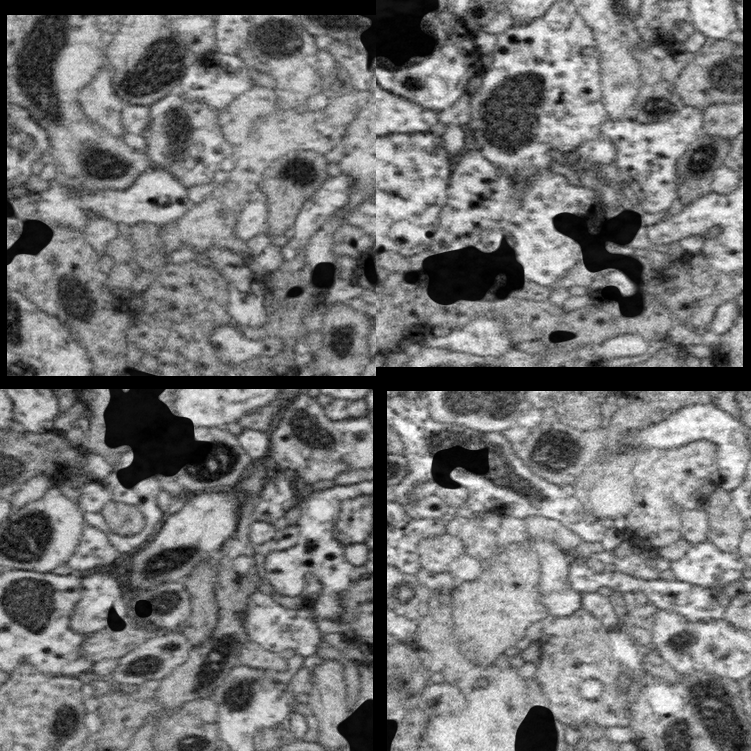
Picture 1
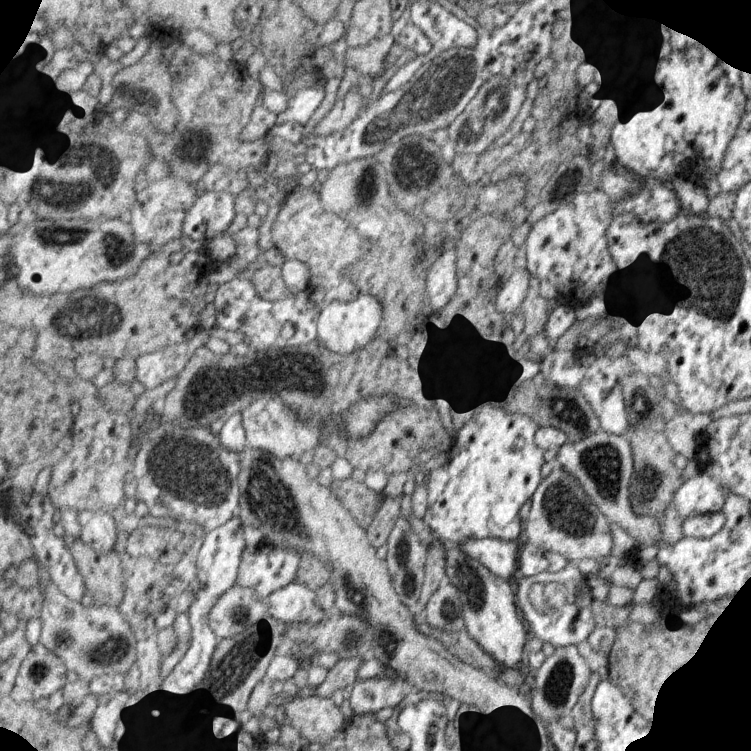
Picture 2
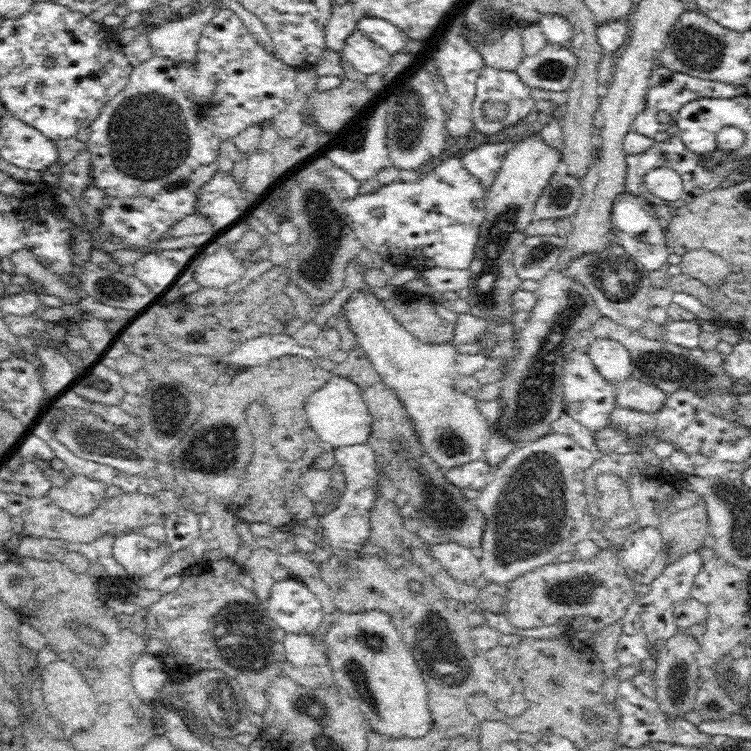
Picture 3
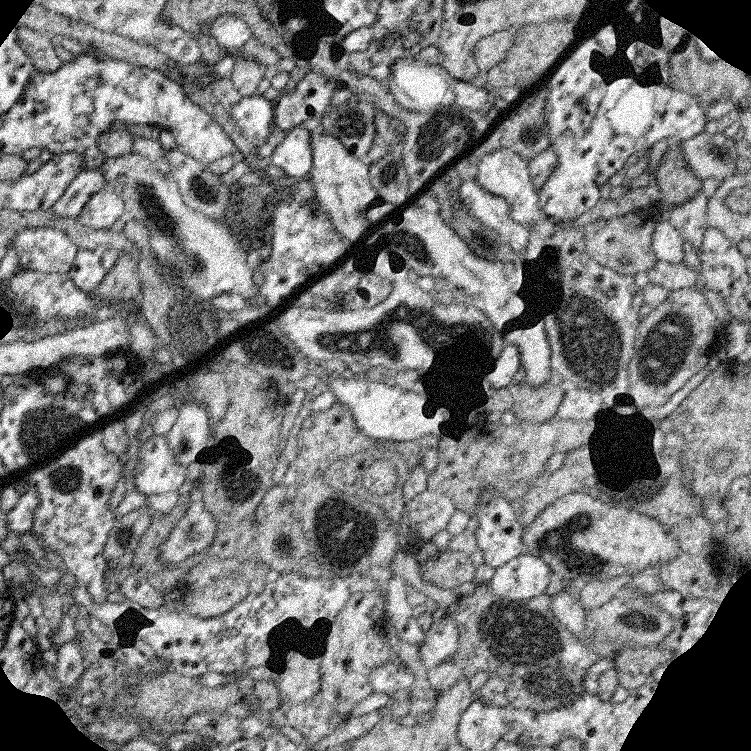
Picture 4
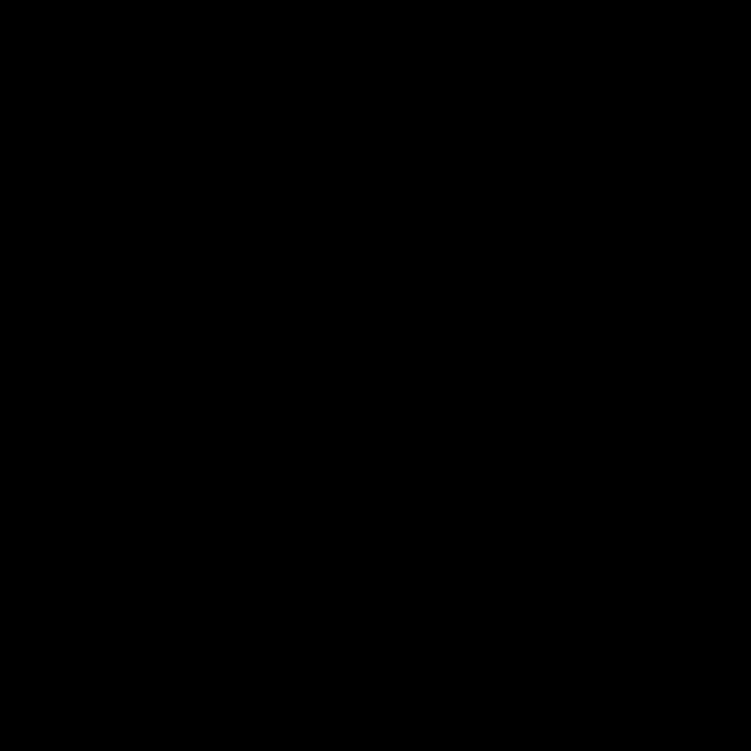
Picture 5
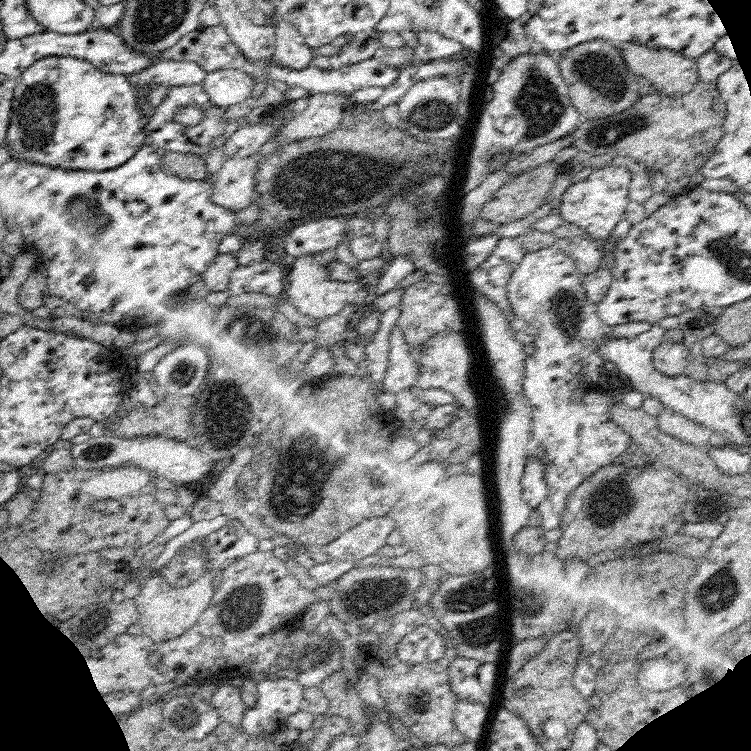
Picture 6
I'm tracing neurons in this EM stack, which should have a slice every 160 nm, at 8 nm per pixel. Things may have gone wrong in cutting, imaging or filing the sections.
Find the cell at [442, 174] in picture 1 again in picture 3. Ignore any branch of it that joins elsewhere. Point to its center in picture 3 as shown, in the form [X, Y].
[11, 218]

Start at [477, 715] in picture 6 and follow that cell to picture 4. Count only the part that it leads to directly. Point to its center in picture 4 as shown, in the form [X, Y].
[566, 607]

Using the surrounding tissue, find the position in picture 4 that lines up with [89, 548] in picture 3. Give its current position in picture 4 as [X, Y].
[355, 702]

